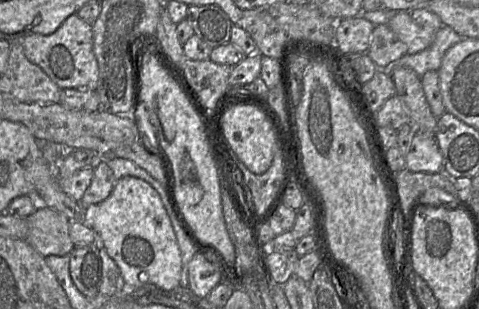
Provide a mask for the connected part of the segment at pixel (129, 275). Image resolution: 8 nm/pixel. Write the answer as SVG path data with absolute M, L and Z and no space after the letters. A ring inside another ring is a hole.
M124 176L117 179L112 192L105 200L84 206L82 223L92 228L97 240L102 241L104 248L120 268L125 283L135 288L152 284L164 290L172 290L179 286L182 259L174 228L159 193L145 180L134 176ZM141 272L148 274L147 282L142 282L139 279Z

